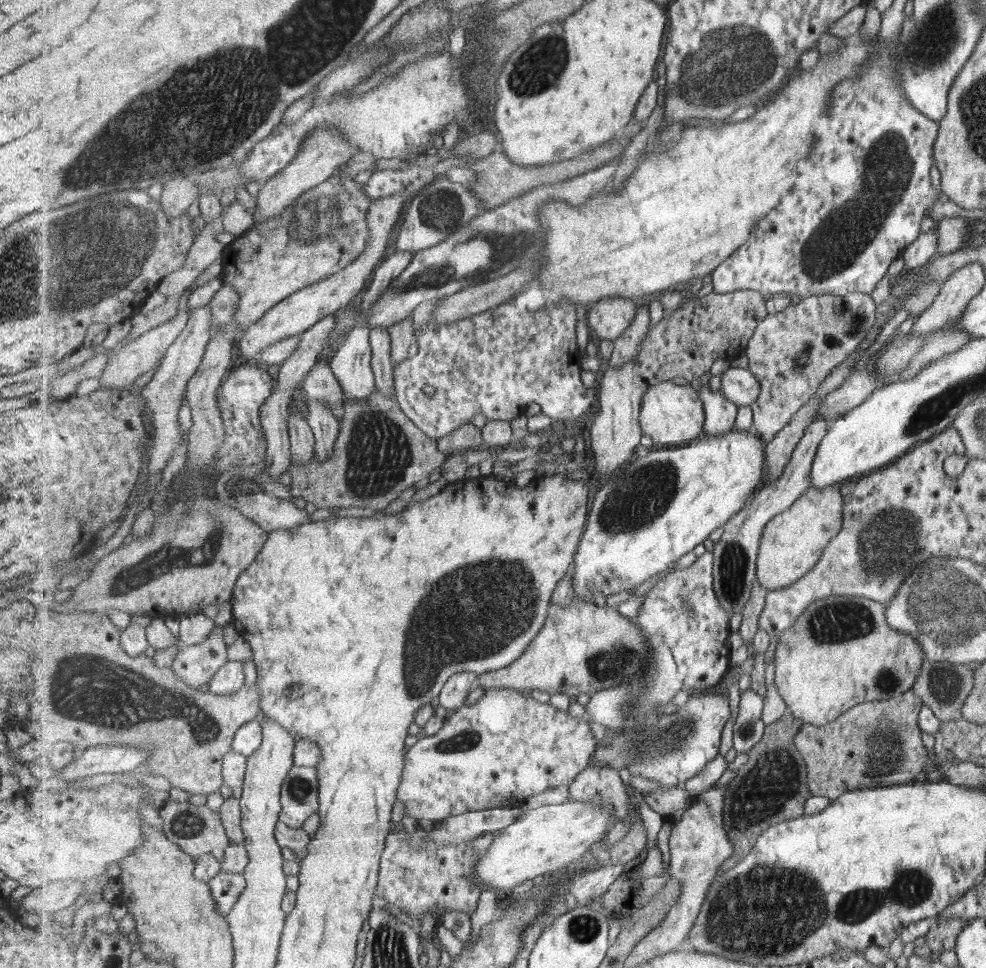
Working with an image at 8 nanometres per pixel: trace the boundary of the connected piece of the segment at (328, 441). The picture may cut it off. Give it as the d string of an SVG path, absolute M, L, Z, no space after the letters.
M317 400L308 401L309 416L308 423L313 428L316 438L317 460L323 464L329 460L335 452L335 442L340 432L339 418L333 414L333 410Z

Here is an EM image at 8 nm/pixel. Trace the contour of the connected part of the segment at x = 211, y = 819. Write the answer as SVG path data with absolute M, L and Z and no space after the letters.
M171 795L162 804L159 809L159 815L163 819L164 832L169 837L169 840L178 844L181 849L193 856L194 859L213 852L215 848L222 848L225 851L232 844L229 835L226 834L223 822L217 815L212 814L209 806L193 806L188 801L174 802Z

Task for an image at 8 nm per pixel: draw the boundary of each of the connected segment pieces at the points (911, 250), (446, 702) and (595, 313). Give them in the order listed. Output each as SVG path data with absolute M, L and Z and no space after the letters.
M937 222L935 226L919 235L906 251L902 253L900 258L903 258L903 268L900 274L907 275L912 271L917 271L919 268L926 266L933 258L936 246Z
M472 670L454 673L450 676L450 679L446 682L446 686L443 687L442 693L438 697L444 711L458 710L467 702L471 690L477 686L478 676L479 674Z
M605 296L590 308L586 321L598 337L614 342L636 320L638 308L635 300Z

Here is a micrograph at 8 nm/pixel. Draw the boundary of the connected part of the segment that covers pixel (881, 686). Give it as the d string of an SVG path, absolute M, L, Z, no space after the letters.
M829 596L811 604L811 606L806 608L805 612L799 616L797 622L793 624L793 627L778 636L774 659L776 686L781 696L783 696L790 712L792 712L796 718L803 721L804 725L814 725L815 727L823 727L830 722L837 721L843 713L846 713L854 706L864 703L865 701L889 699L912 688L914 680L919 674L919 668L925 661L923 660L921 645L919 645L911 635L907 635L907 633L901 631L895 631L895 629L891 629L891 626L887 624L885 604L863 596Z

